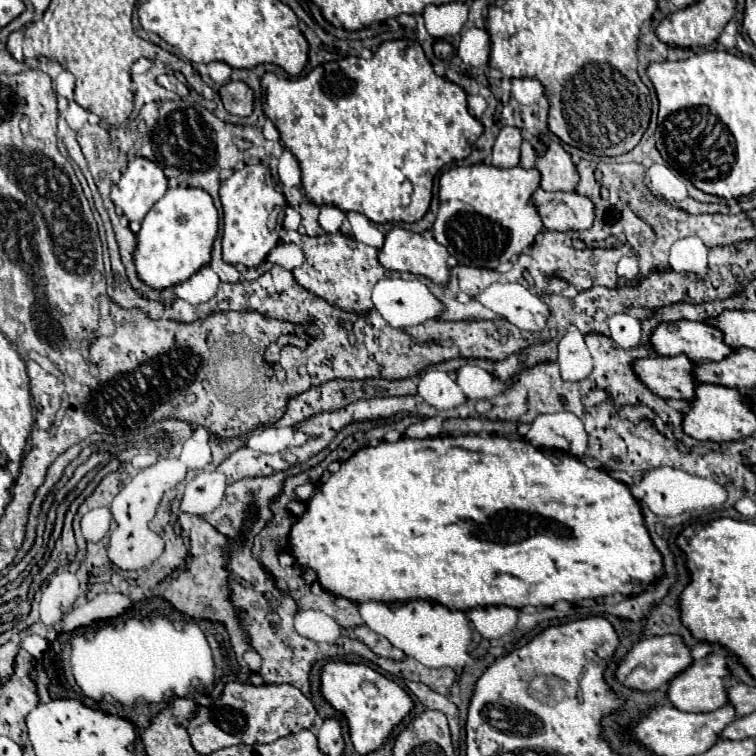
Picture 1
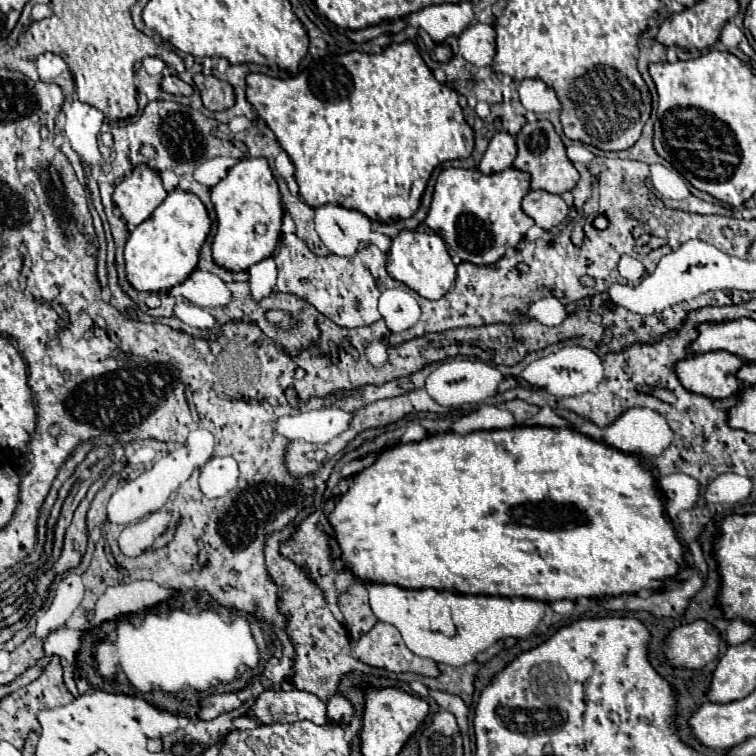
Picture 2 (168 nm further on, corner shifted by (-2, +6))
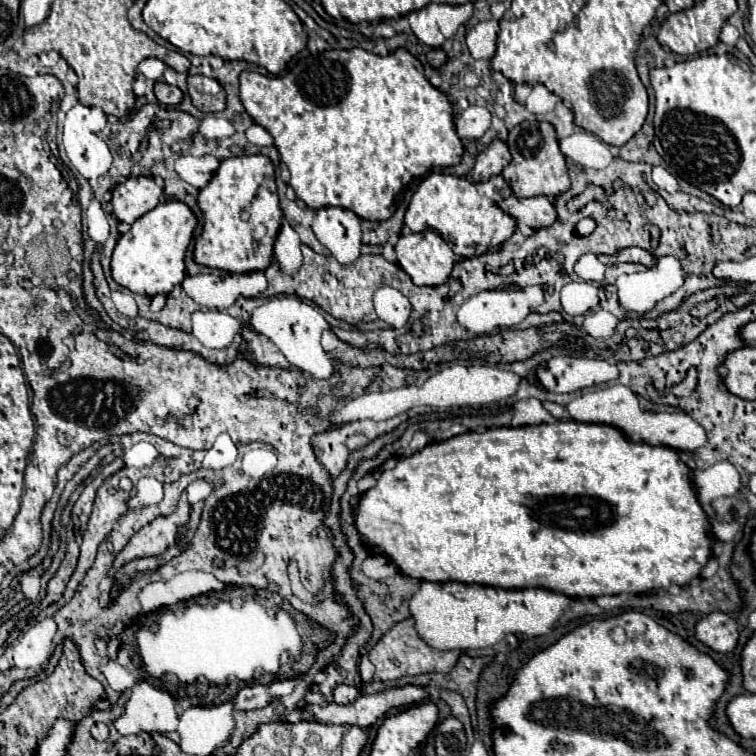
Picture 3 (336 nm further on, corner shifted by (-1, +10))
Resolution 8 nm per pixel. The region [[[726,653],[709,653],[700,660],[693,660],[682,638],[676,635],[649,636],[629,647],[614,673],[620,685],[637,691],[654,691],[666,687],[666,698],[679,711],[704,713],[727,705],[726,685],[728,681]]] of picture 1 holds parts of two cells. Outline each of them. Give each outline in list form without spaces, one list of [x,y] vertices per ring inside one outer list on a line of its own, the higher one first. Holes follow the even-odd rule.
[[[676,635],[649,636],[629,647],[614,673],[620,685],[637,691],[654,691],[667,686],[668,681],[693,663],[690,651]]]
[[[713,652],[709,653],[700,660],[693,660],[684,671],[680,671],[666,686],[666,698],[669,704],[672,704],[679,711],[689,713],[704,713],[714,711],[724,705],[727,705],[726,685],[722,683],[722,679],[728,681],[729,669],[727,668],[727,655],[726,653]]]

